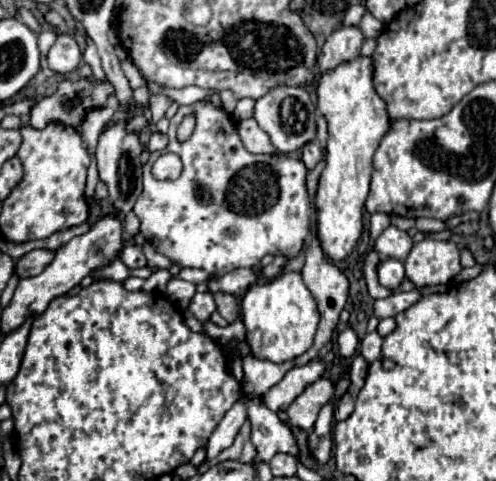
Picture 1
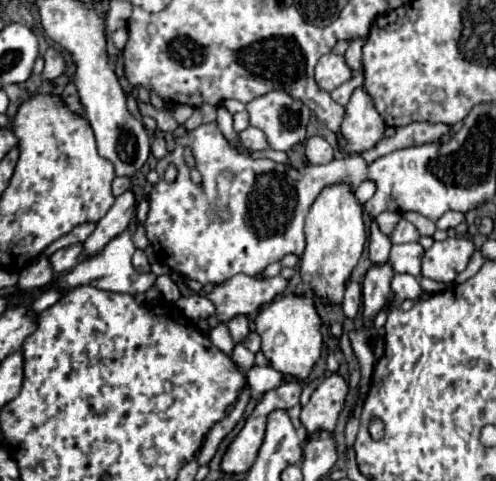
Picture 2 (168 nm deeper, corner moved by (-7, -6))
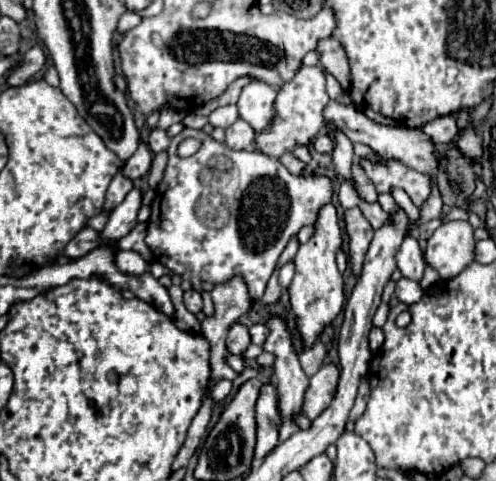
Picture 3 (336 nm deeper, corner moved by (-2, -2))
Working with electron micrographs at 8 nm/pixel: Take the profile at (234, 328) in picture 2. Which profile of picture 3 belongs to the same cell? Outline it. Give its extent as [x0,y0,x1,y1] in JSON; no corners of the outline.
[227,322,251,354]

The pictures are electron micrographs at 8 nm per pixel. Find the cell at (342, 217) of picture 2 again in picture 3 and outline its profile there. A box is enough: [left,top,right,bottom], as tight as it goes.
[289,204,345,348]

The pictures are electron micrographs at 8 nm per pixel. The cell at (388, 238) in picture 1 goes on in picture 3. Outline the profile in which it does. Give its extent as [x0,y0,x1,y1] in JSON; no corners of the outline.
[397,236,425,282]

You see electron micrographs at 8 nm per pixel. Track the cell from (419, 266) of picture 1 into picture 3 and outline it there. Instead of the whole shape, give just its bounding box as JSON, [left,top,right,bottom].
[425,220,477,280]

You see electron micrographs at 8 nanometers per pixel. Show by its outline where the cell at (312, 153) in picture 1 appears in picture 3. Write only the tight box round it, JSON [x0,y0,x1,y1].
[313,134,333,154]

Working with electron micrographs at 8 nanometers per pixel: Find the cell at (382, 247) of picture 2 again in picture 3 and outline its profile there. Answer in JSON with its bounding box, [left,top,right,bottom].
[331,128,355,180]

